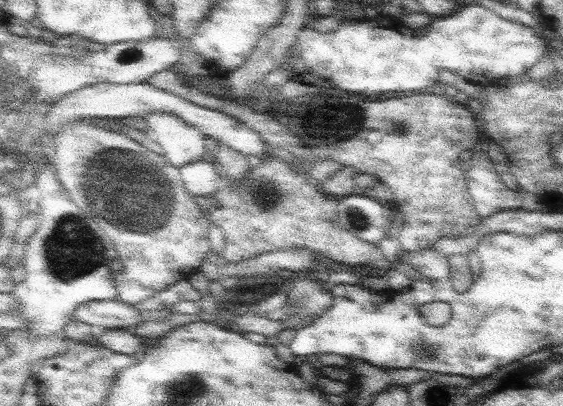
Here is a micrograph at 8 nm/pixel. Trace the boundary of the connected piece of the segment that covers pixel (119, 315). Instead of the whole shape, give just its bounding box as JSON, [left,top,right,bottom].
[74,299,142,329]

